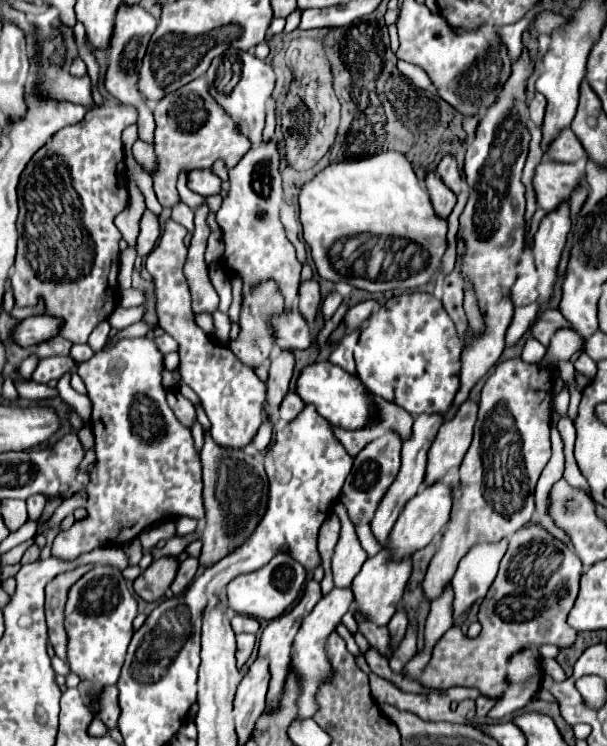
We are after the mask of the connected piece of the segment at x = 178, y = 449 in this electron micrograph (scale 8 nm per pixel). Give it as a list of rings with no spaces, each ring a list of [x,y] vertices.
[[[151,338],[119,340],[113,346],[97,352],[91,360],[81,362],[77,374],[87,386],[87,394],[93,402],[91,426],[95,434],[95,478],[87,488],[87,518],[77,520],[71,528],[61,528],[53,540],[51,556],[61,560],[77,560],[77,556],[93,552],[105,546],[123,546],[141,534],[147,526],[163,518],[205,518],[203,506],[203,478],[201,460],[195,448],[191,430],[181,426],[173,410],[167,406],[167,390],[161,384],[163,354],[155,348]]]

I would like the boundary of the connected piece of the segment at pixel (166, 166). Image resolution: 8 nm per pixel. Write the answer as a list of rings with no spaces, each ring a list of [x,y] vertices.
[[[197,78],[197,80],[189,82],[187,86],[183,86],[181,90],[175,90],[173,94],[167,94],[165,98],[161,98],[153,106],[153,114],[155,114],[155,124],[157,124],[157,128],[155,128],[155,158],[157,160],[155,160],[155,170],[149,172],[149,176],[153,178],[155,196],[163,208],[173,208],[179,202],[179,192],[177,192],[175,184],[177,184],[181,172],[207,170],[217,160],[223,160],[227,168],[233,168],[251,148],[249,138],[245,138],[241,134],[241,130],[237,130],[237,122],[233,122],[233,118],[229,118],[225,114],[225,110],[221,110],[221,106],[217,106],[217,100],[209,94],[205,78]]]

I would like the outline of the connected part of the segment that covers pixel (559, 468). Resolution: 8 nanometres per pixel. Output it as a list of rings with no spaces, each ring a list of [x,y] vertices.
[[[557,427],[551,429],[551,450],[552,456],[549,464],[545,466],[539,482],[537,482],[537,490],[535,490],[535,502],[537,502],[537,512],[539,512],[539,524],[543,528],[547,528],[549,532],[553,532],[556,538],[568,541],[568,536],[559,528],[553,526],[553,522],[547,518],[545,510],[547,510],[547,494],[551,490],[551,486],[563,476],[565,470],[565,456],[563,456],[563,442],[559,436]]]

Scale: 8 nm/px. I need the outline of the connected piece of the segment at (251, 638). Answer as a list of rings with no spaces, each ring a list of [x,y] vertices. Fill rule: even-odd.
[[[239,634],[237,636],[237,654],[235,654],[237,668],[241,668],[249,660],[253,648],[255,648],[255,634]]]

